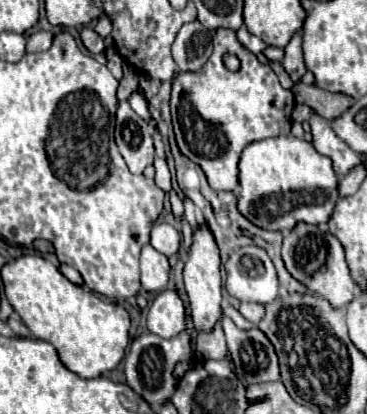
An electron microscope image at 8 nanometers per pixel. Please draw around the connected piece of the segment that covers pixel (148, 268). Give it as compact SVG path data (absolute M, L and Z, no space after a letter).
M145 245L141 251L141 285L147 293L155 295L167 287L169 281L169 261L165 255Z

